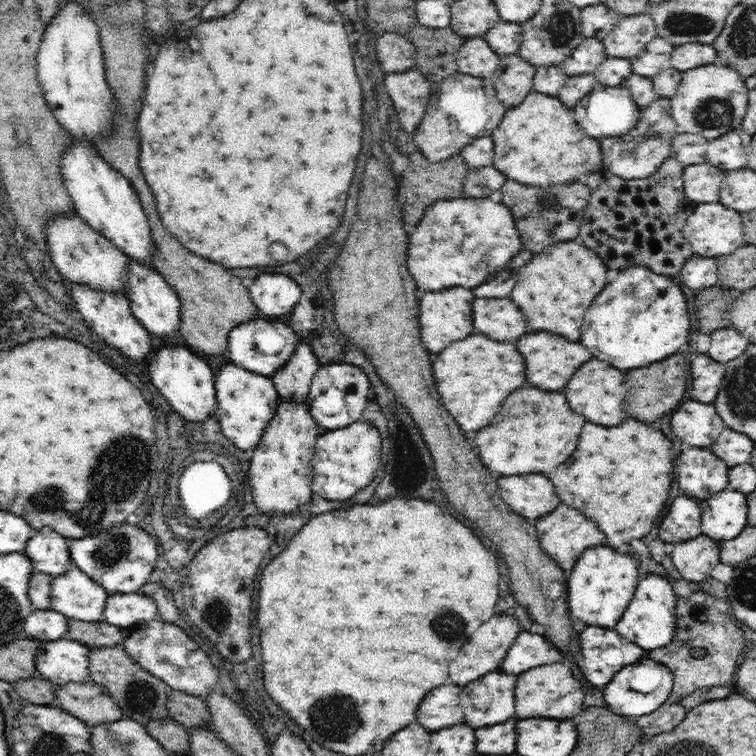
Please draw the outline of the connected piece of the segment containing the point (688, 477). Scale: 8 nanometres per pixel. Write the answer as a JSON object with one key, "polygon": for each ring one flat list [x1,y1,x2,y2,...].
{"polygon":[[690,448,678,460,678,484,686,496,710,498,728,487,728,466,711,448]]}

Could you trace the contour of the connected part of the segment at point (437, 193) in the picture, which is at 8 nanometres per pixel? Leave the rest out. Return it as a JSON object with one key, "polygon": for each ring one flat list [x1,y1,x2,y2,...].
{"polygon":[[417,150,410,154,410,166,401,174,399,194,402,202,402,219,406,220,408,224,418,224,424,210,432,204,432,202,441,201,444,199,460,198,464,188,464,180,466,172,469,169,464,164,464,159,460,158,461,154,447,158,446,161,430,162,421,150]]}

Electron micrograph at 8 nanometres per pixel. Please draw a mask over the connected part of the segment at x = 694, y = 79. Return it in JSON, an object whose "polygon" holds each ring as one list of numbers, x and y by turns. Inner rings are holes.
{"polygon":[[718,62,684,71,674,96,669,98,671,115,676,121,679,135,690,133,700,134,704,138,718,138,742,127,750,92,744,81,737,70]]}

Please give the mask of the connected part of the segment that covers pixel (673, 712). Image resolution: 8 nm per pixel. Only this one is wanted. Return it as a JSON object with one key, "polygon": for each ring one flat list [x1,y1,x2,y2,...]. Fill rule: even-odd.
{"polygon":[[668,700,654,712,637,717,636,725,642,729,644,739,676,728,686,716,686,710,680,704]]}

